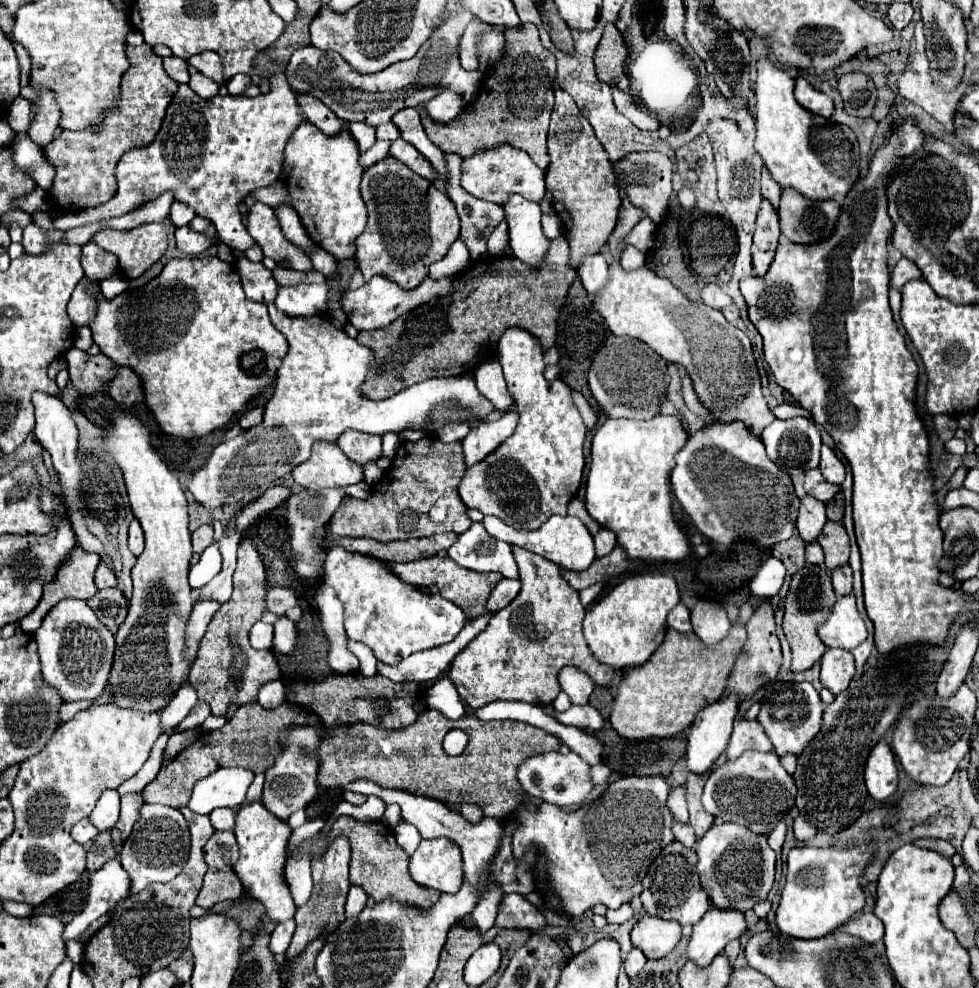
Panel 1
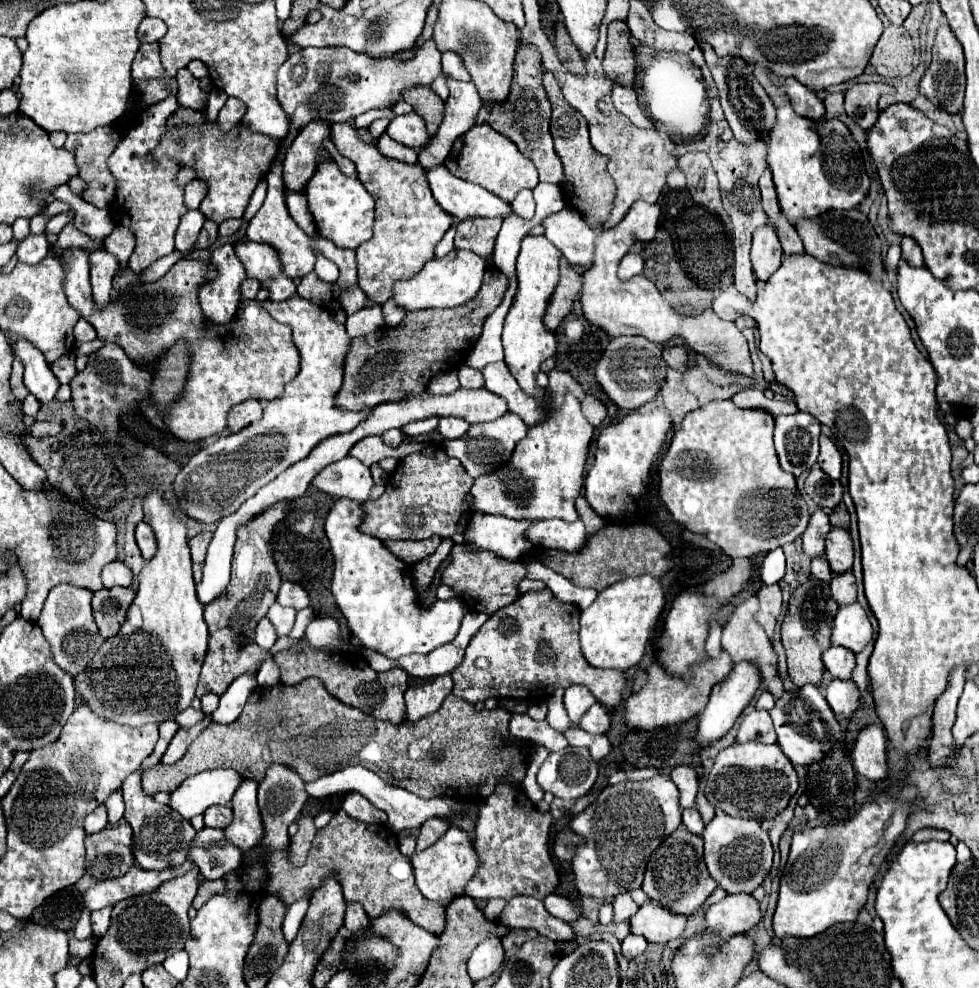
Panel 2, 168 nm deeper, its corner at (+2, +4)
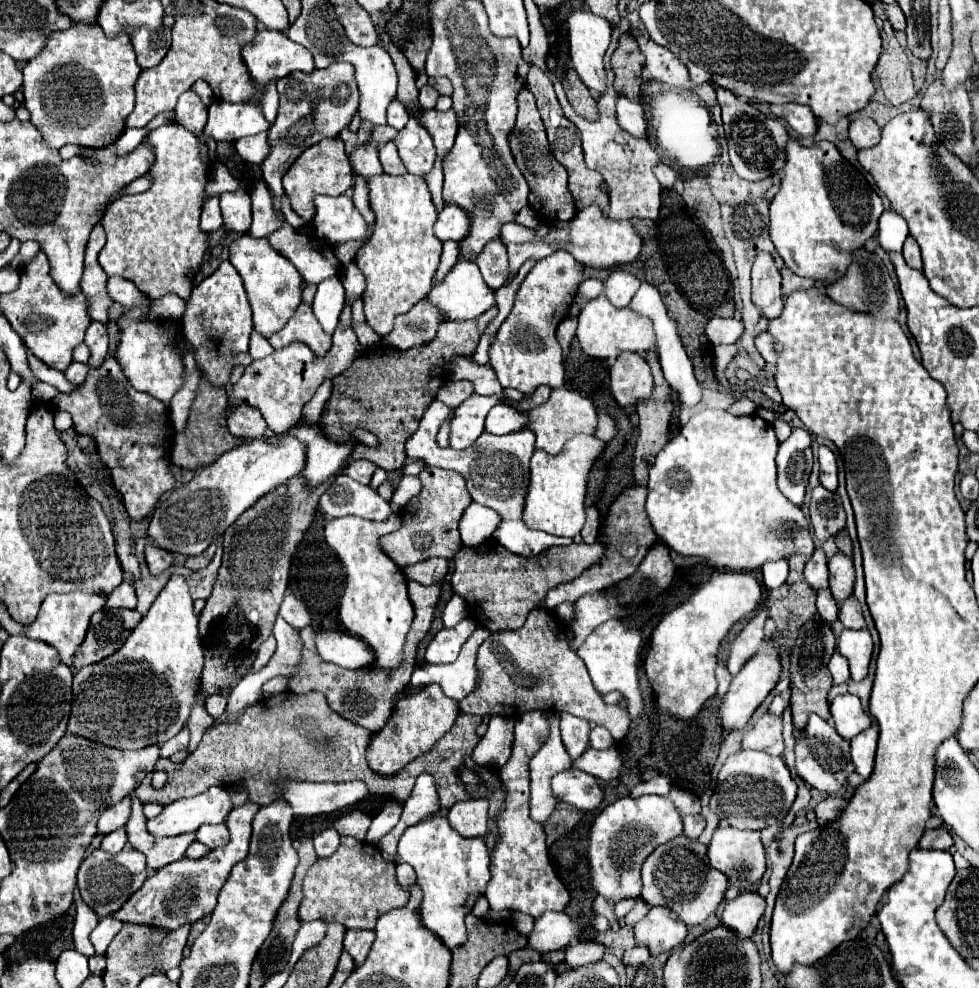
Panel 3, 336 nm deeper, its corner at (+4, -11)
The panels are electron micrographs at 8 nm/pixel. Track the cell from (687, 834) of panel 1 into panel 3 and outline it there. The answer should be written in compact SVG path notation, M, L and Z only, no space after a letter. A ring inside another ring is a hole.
M688 815L684 817L684 835L688 835L690 839L698 839L698 835L704 831L706 823L702 819L702 815Z

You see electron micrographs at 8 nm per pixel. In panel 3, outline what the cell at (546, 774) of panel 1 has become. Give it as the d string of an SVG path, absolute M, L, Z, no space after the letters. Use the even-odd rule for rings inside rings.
M566 769L552 777L550 781L552 795L580 811L592 811L602 801L602 791L596 783L596 779L584 771L578 769Z

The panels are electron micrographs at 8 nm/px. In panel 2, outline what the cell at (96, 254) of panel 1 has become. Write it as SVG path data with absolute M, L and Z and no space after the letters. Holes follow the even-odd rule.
M106 250L90 252L90 276L92 276L92 300L96 310L104 310L112 300L112 278L118 270L118 260Z

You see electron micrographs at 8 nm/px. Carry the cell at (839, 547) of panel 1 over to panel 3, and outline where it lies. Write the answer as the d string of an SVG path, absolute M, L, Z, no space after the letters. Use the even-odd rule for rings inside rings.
M836 553L832 559L828 559L828 569L830 569L830 591L834 599L842 603L852 595L854 563L844 553Z

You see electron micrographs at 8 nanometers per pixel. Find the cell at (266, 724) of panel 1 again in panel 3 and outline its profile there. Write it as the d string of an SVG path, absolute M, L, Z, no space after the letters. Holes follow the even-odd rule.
M284 691L272 699L262 699L250 705L234 723L220 723L210 727L204 733L198 749L190 753L186 761L172 763L170 759L158 759L154 769L164 771L168 775L168 783L156 791L150 785L152 773L148 773L134 793L142 803L158 803L164 807L180 797L194 797L212 785L224 789L244 787L254 803L268 805L280 795L282 781L286 779L314 783L362 779L372 795L384 795L404 803L412 793L414 779L420 773L430 773L436 783L440 805L450 809L458 801L472 799L472 793L458 777L458 769L464 767L466 757L472 755L476 743L480 741L480 735L476 733L480 723L480 715L460 713L452 729L442 735L430 751L412 759L398 773L382 777L376 775L376 771L372 771L366 761L366 749L372 741L372 733L368 729L340 717L330 709L324 695L316 691L306 695Z

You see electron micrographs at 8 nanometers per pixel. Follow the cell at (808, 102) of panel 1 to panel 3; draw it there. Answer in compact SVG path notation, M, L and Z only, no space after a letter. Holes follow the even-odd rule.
M784 103L784 105L770 105L770 111L776 117L786 119L786 123L800 135L800 137L814 137L818 131L818 119L812 115L812 109L800 103Z

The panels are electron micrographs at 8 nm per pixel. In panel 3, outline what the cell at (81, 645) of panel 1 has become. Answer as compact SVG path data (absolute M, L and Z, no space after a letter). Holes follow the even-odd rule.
M76 591L76 593L66 593L66 595L58 595L52 593L44 599L42 609L36 617L36 621L28 627L18 627L20 635L26 635L30 639L40 639L44 643L48 643L50 647L54 647L60 655L60 661L68 667L72 667L72 659L76 655L76 649L80 647L80 643L86 637L88 631L88 623L94 611L102 609L106 603L106 595L98 595L98 593L84 593L84 591Z

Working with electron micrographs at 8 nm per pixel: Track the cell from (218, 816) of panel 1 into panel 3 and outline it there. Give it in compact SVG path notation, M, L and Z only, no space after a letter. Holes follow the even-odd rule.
M220 823L220 825L204 825L204 827L200 827L196 831L196 839L200 843L204 843L206 847L216 849L216 847L228 843L228 827L226 827L226 823Z

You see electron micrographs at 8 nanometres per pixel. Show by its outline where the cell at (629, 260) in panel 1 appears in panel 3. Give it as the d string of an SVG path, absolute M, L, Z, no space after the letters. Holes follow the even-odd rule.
M612 271L612 275L606 281L606 297L612 301L612 305L626 307L630 305L638 287L640 287L640 281L632 273Z

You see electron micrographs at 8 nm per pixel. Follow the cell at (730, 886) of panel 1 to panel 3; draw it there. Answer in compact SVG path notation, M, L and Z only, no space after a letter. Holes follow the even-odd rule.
M720 825L714 831L712 841L708 845L708 861L714 869L718 869L720 873L724 873L728 877L730 887L734 885L742 891L748 885L758 883L766 871L766 859L764 859L764 847L760 841L760 831L742 831L742 829L734 829L730 825Z

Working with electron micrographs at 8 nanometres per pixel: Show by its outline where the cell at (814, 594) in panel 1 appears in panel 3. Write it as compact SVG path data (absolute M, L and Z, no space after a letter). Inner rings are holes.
M814 617L814 619L808 619L800 627L796 643L790 653L790 691L792 691L790 707L792 707L792 717L794 717L796 729L802 729L806 725L810 713L816 713L824 719L830 717L828 701L826 701L826 695L832 687L828 659L832 657L834 649L836 649L836 637L834 637L832 627L828 623L824 623L824 619Z

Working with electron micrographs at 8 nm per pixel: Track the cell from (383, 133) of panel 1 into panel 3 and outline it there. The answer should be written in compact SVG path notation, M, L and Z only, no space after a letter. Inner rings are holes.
M410 119L408 125L398 131L394 143L408 173L426 175L432 169L436 157L434 141L416 119Z

